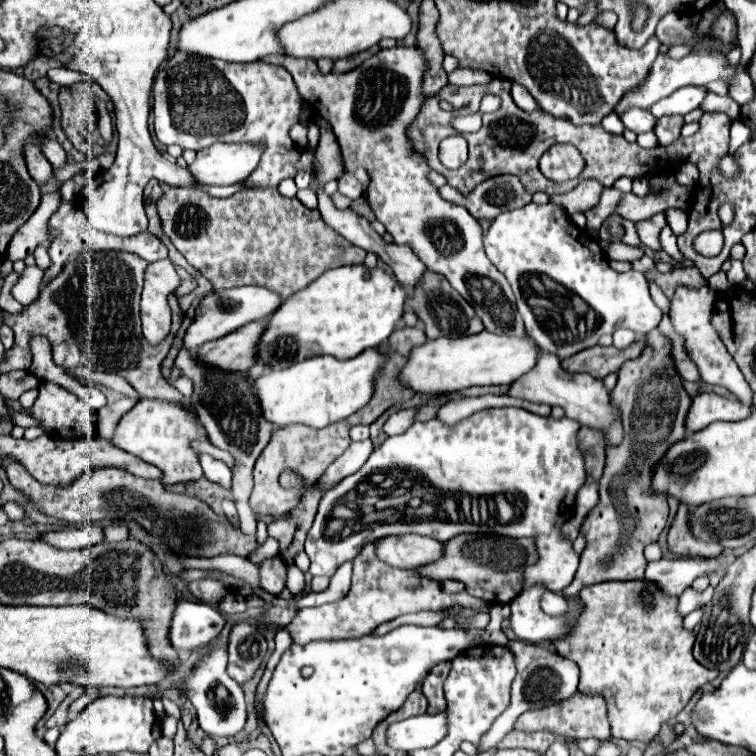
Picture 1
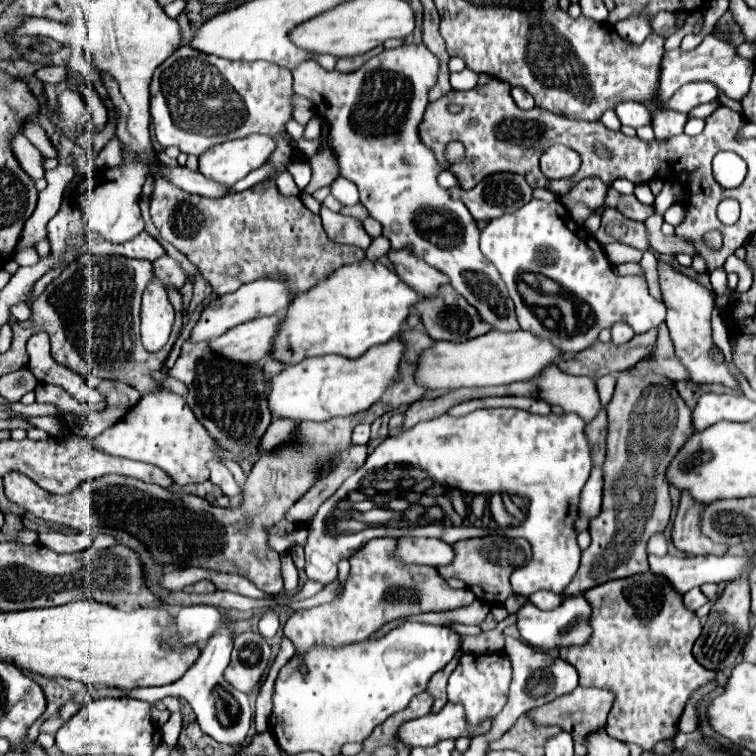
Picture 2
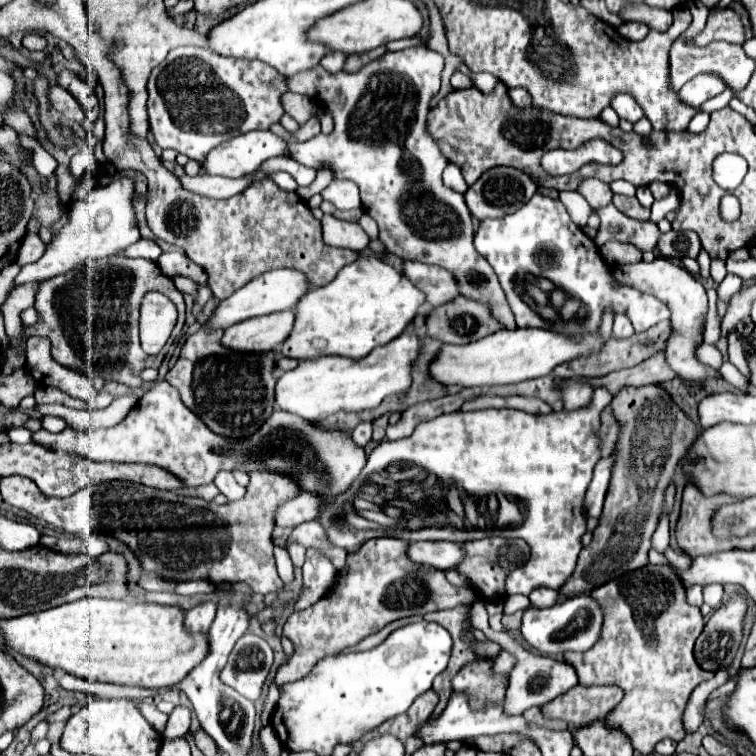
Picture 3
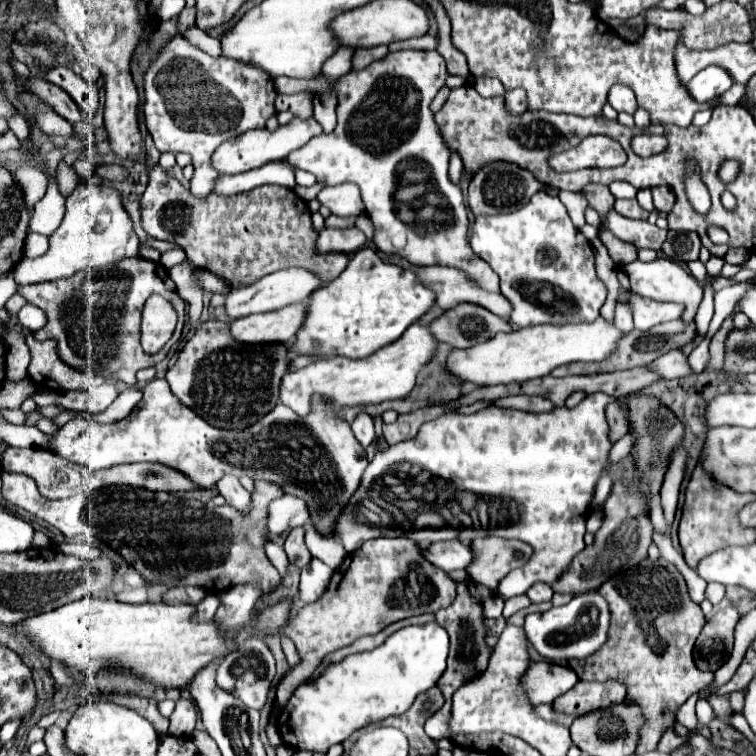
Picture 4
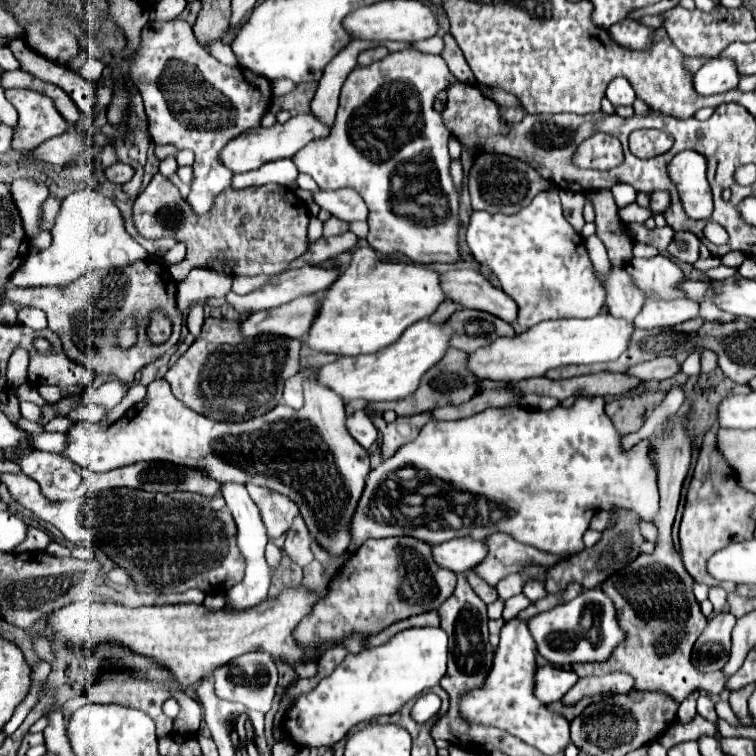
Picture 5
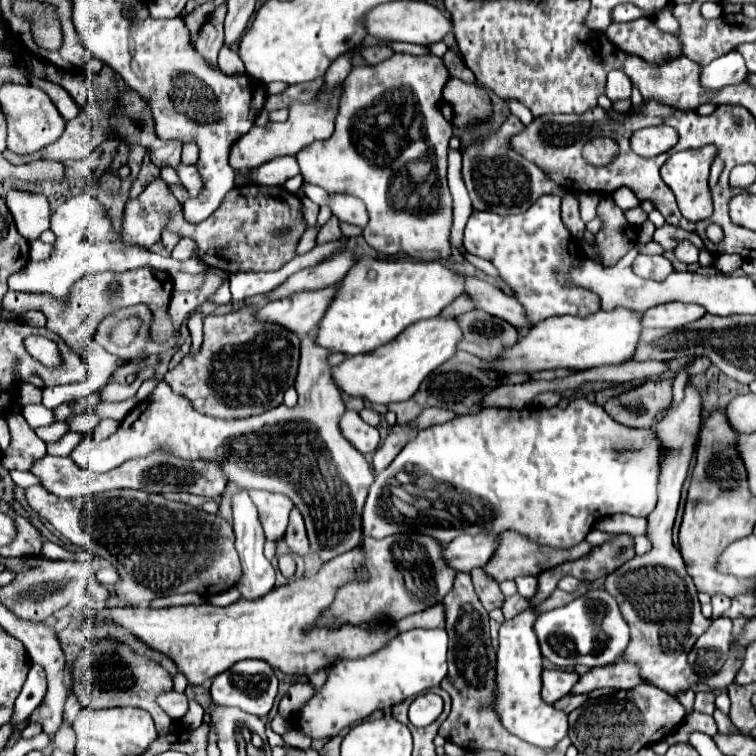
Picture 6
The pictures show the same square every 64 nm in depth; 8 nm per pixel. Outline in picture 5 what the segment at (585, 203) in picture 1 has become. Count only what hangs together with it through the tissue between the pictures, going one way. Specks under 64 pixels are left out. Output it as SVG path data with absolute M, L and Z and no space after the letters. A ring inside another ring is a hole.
M610 190L590 192L590 200L596 210L596 236L604 242L610 262L614 266L620 266L622 260L632 258L634 240L620 228L618 206L614 204Z

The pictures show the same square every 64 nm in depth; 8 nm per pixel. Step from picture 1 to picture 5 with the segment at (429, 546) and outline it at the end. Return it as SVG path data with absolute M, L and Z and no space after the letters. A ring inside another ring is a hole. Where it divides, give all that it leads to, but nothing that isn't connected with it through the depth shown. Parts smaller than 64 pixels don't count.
M454 538L432 546L432 556L438 566L460 574L460 572L472 570L476 564L484 560L486 546L480 540Z

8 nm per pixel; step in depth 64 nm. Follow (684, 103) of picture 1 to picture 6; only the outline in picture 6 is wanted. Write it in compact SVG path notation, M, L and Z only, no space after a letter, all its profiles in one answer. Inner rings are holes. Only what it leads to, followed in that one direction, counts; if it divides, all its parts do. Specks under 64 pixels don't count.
M728 52L710 64L702 66L700 72L700 84L706 90L720 90L724 86L738 84L746 78L748 70L744 64L744 58L738 52Z

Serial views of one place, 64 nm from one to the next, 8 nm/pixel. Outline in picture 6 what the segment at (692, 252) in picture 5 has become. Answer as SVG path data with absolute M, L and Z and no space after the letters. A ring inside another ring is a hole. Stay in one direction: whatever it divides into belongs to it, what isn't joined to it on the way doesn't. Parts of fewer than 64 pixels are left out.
M682 240L682 244L678 244L678 248L674 248L674 254L680 262L684 264L694 264L698 262L698 254L696 254L696 248L694 244L688 244L688 240Z

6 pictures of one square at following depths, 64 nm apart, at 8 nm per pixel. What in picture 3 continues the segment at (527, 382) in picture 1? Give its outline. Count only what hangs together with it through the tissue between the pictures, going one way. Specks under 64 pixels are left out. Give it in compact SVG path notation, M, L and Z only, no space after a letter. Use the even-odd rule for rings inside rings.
M562 378L558 380L558 390L562 392L562 402L566 410L578 410L588 406L594 392L594 388L590 388L582 380L562 380Z

